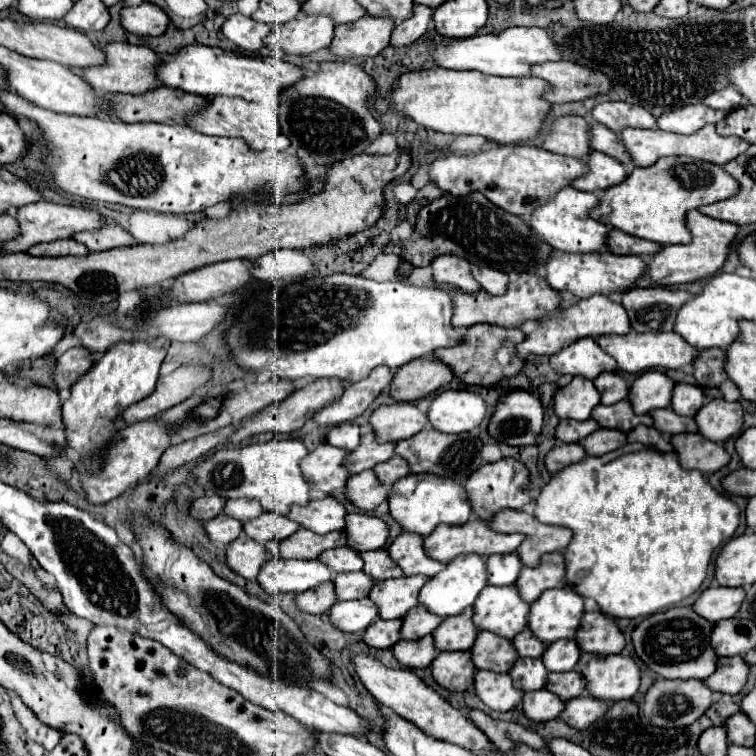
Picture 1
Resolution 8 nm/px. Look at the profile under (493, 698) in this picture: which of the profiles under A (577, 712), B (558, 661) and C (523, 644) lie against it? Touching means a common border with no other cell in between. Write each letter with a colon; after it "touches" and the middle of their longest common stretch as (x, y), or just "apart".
A: apart
B: apart
C: apart

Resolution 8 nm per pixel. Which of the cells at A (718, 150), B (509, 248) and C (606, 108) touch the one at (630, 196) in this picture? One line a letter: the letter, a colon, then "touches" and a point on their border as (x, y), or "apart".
A: touches (677, 155)
B: apart
C: apart

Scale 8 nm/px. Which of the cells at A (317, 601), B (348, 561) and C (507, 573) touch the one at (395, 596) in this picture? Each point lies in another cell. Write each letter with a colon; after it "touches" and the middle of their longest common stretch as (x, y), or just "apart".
A: apart
B: apart
C: apart

